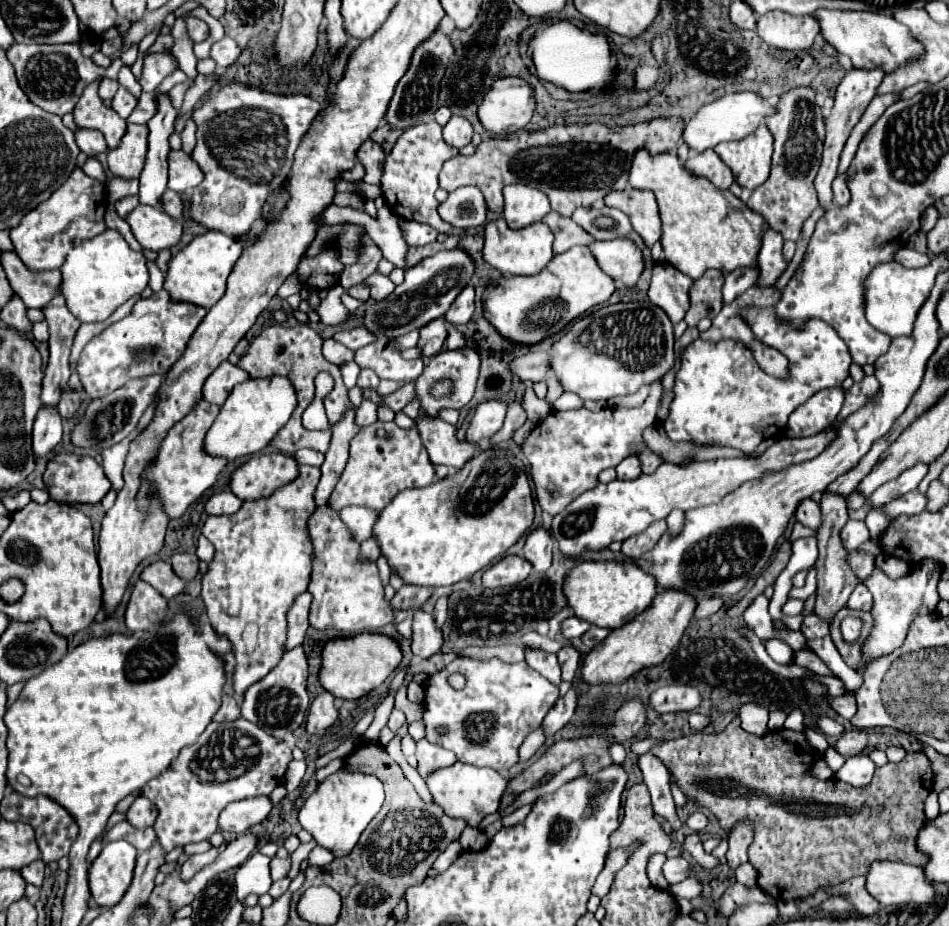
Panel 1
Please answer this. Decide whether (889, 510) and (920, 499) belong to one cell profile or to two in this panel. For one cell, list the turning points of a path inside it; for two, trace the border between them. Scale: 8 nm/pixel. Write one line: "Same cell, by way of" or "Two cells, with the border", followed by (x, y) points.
Same cell, by way of (905, 507)

